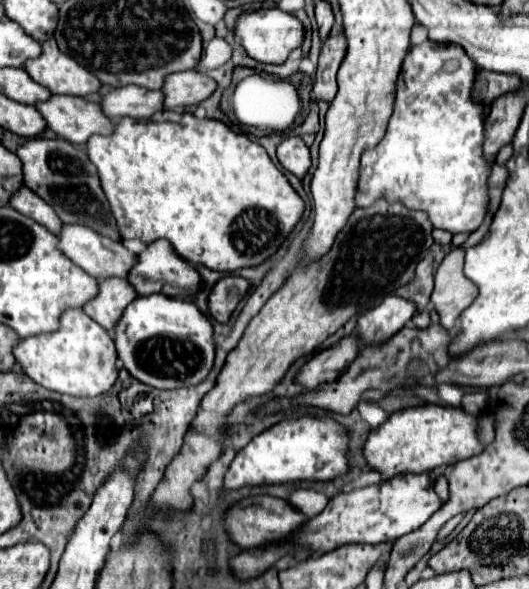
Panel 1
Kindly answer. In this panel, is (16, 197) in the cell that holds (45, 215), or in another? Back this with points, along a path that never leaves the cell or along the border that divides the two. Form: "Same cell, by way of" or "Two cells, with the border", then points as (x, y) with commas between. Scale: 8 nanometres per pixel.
Same cell, by way of (34, 200)

